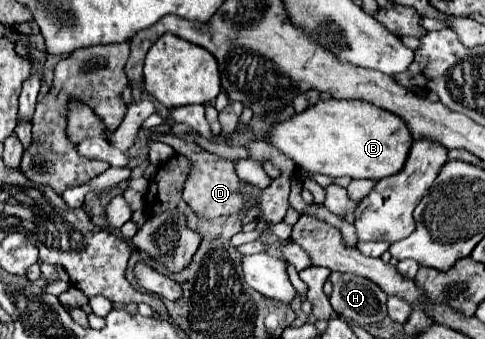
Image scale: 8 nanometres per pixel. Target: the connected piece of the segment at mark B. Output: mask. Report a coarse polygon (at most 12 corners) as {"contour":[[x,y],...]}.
{"contour":[[320,99],[266,141],[308,173],[372,181],[412,145],[400,117]]}

